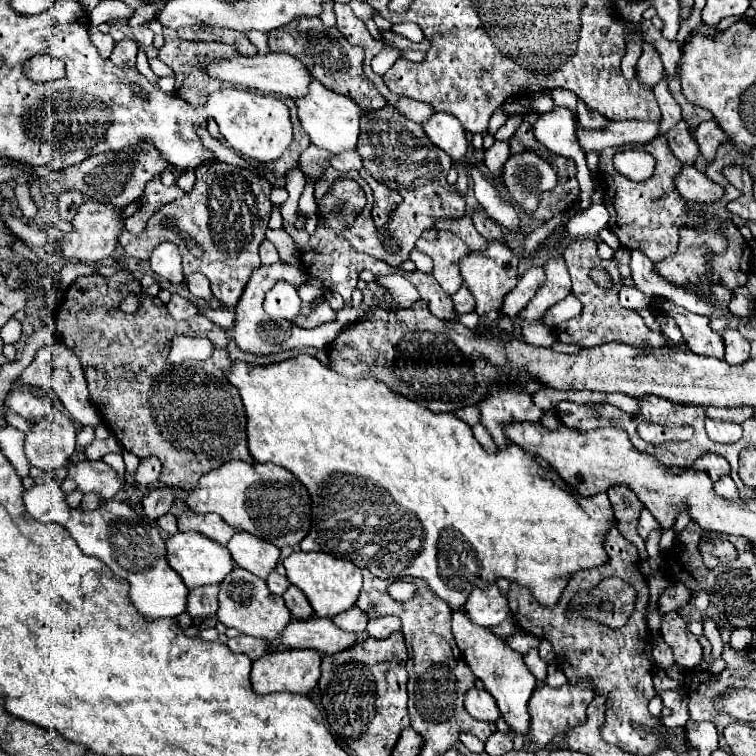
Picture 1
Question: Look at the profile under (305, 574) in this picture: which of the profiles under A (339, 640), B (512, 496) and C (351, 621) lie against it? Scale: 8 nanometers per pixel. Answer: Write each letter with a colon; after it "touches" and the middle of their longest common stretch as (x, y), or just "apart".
A: touches (322, 616)
B: touches (334, 556)
C: touches (343, 610)

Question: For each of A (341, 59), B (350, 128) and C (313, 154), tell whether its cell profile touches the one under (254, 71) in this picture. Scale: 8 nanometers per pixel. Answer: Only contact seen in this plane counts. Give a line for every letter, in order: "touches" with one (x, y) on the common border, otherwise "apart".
A: touches (298, 60)
B: touches (307, 92)
C: apart

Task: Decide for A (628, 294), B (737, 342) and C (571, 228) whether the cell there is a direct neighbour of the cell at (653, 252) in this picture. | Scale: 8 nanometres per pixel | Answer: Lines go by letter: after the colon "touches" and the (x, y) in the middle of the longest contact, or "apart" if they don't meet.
A: apart
B: apart
C: touches (608, 213)

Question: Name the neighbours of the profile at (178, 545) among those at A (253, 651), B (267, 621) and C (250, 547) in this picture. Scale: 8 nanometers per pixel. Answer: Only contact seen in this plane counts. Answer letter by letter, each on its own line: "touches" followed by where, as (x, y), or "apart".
A: apart
B: touches (226, 575)
C: touches (231, 555)

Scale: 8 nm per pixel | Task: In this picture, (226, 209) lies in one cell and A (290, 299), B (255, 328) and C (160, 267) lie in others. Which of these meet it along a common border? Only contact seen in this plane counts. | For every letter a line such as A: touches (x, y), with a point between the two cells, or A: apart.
A: apart
B: touches (245, 286)
C: touches (178, 249)

